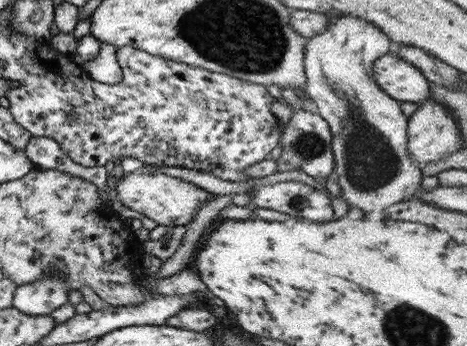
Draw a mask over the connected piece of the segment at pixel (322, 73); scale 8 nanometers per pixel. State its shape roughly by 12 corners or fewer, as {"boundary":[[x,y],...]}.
{"boundary":[[355,16],[303,44],[341,198],[363,213],[423,176],[373,79],[389,38]]}

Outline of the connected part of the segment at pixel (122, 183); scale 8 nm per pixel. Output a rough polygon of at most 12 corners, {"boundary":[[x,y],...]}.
{"boundary":[[143,165],[119,202],[158,226],[186,226],[211,193]]}

